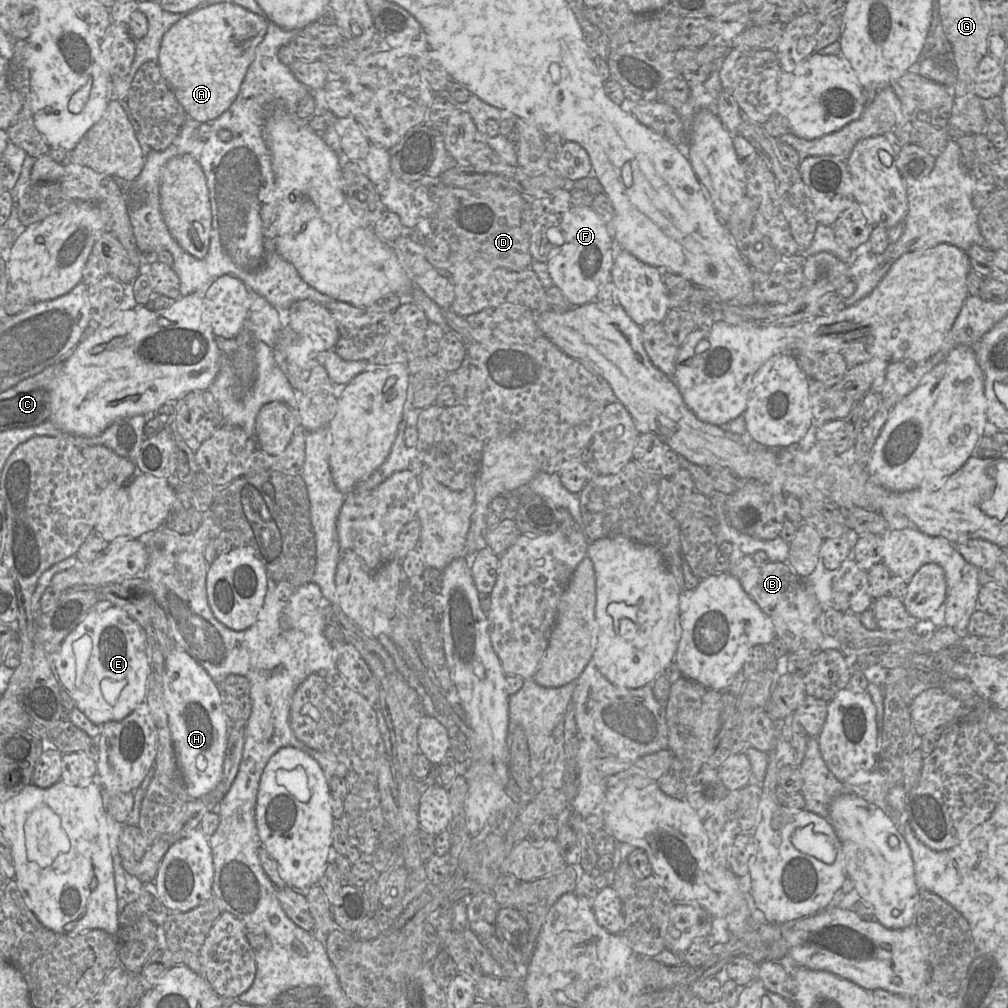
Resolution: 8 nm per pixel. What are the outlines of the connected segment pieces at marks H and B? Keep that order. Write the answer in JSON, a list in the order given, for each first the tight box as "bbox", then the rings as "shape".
[{"bbox":[163,647,230,799],"shape":[[[174,647],[165,656],[163,703],[186,792],[191,799],[209,794],[219,783],[230,722],[222,707],[219,686],[185,651]]]},{"bbox":[729,555,825,653],"shape":[[[745,555],[729,573],[736,577],[745,592],[771,619],[776,638],[779,638],[789,653],[818,652],[825,634],[825,613],[809,581],[798,576],[787,563],[756,563],[751,555]]]}]

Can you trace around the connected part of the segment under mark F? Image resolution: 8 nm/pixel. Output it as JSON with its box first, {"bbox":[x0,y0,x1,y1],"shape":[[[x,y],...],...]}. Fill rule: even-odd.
{"bbox":[547,206,614,307],"shape":[[[571,206],[560,219],[563,243],[553,246],[547,261],[548,272],[572,307],[595,301],[600,287],[611,280],[614,240],[607,224],[591,206]]]}

